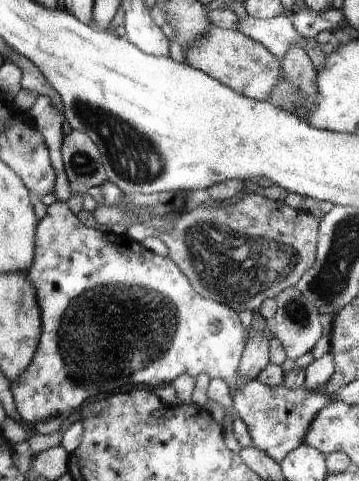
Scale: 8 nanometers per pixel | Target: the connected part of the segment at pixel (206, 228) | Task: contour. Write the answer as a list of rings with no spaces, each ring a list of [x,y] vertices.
[[[243,191],[234,204],[208,200],[192,210],[178,213],[172,221],[172,230],[169,233],[140,222],[127,229],[130,238],[138,240],[139,243],[146,236],[158,236],[168,246],[170,260],[178,264],[196,292],[206,299],[229,306],[238,314],[244,310],[253,312],[250,336],[245,344],[238,372],[241,377],[256,379],[270,363],[269,342],[274,338],[270,323],[260,314],[260,304],[265,298],[275,298],[285,288],[294,287],[302,274],[316,262],[317,244],[320,242],[320,220],[300,208],[288,207],[284,201],[273,201],[260,194]]]

